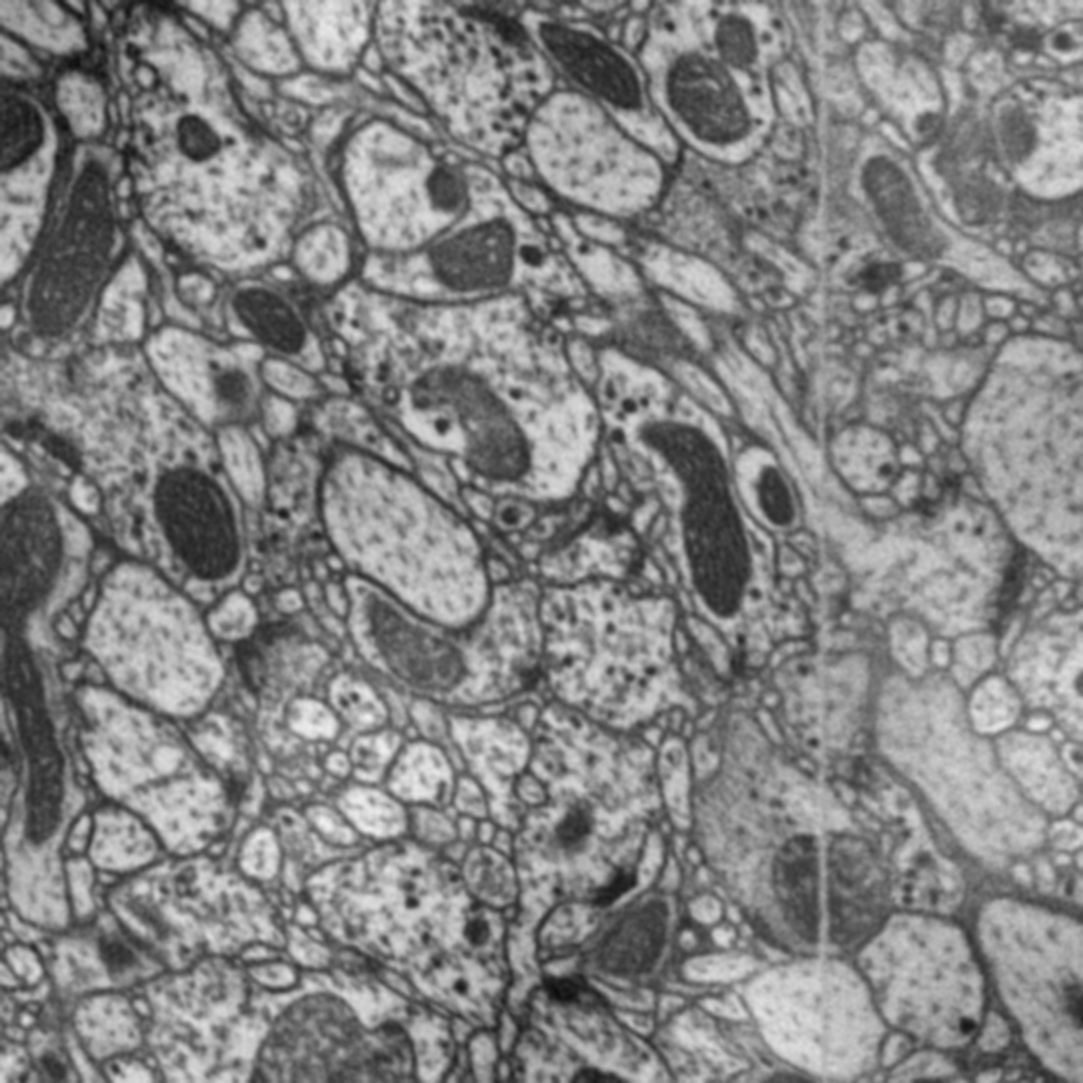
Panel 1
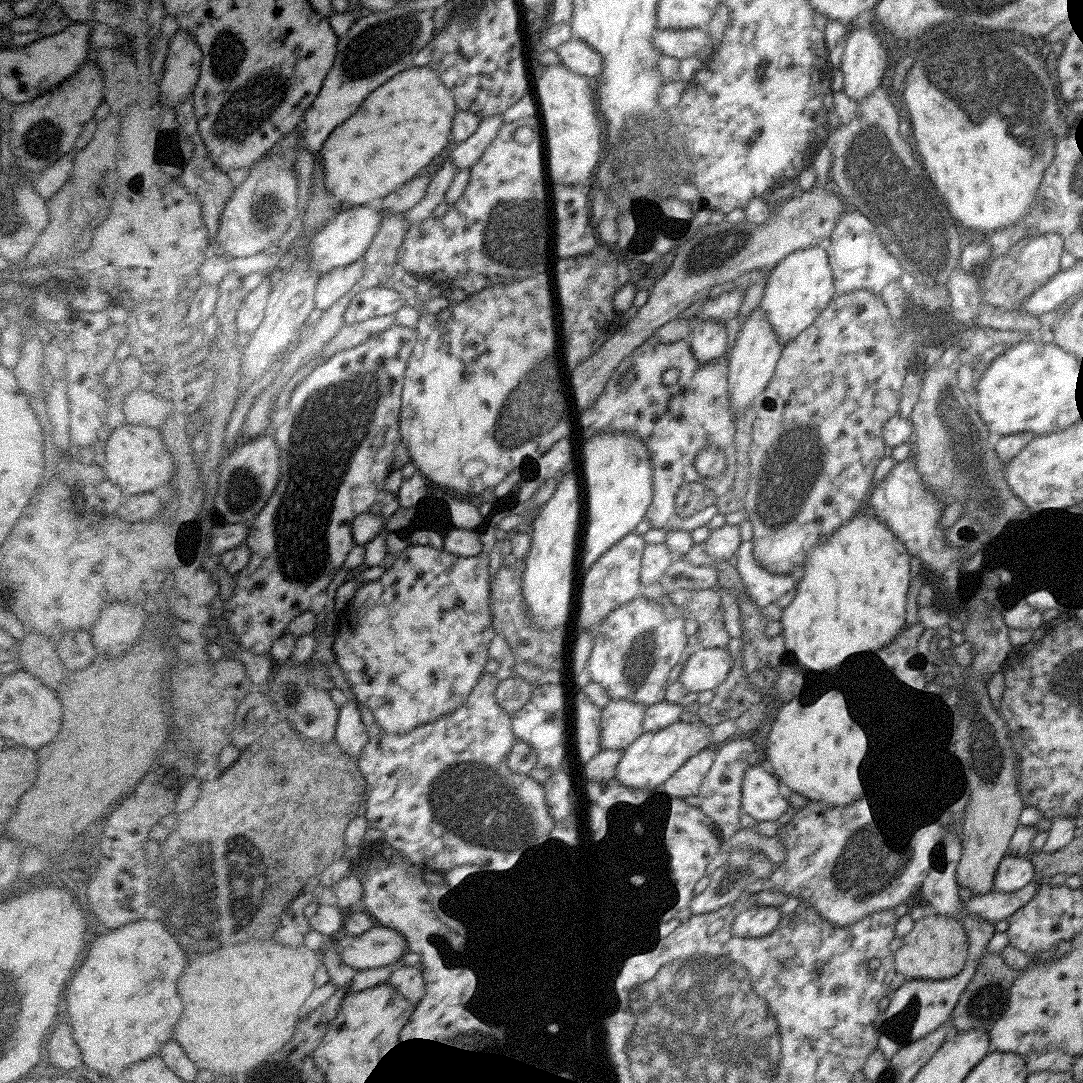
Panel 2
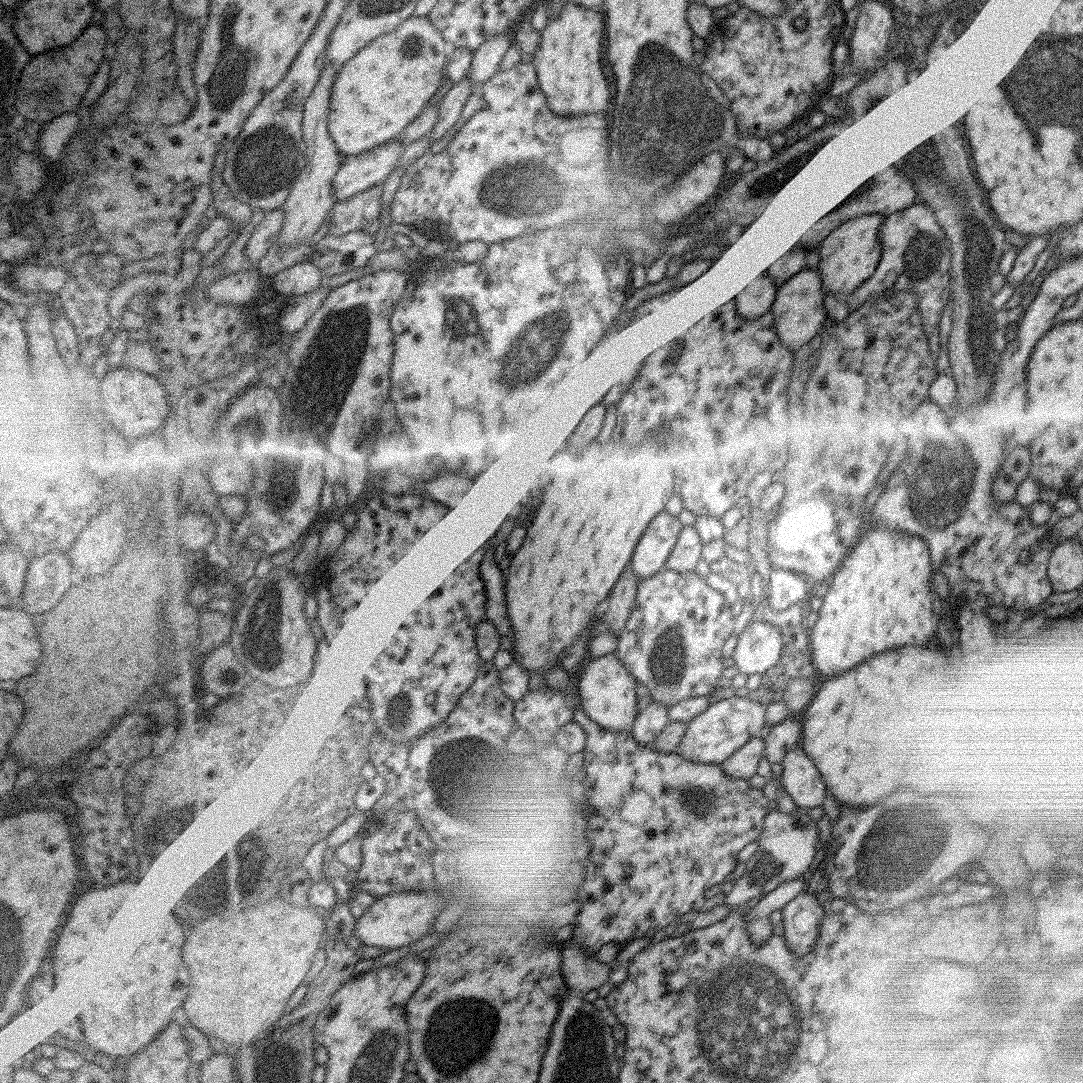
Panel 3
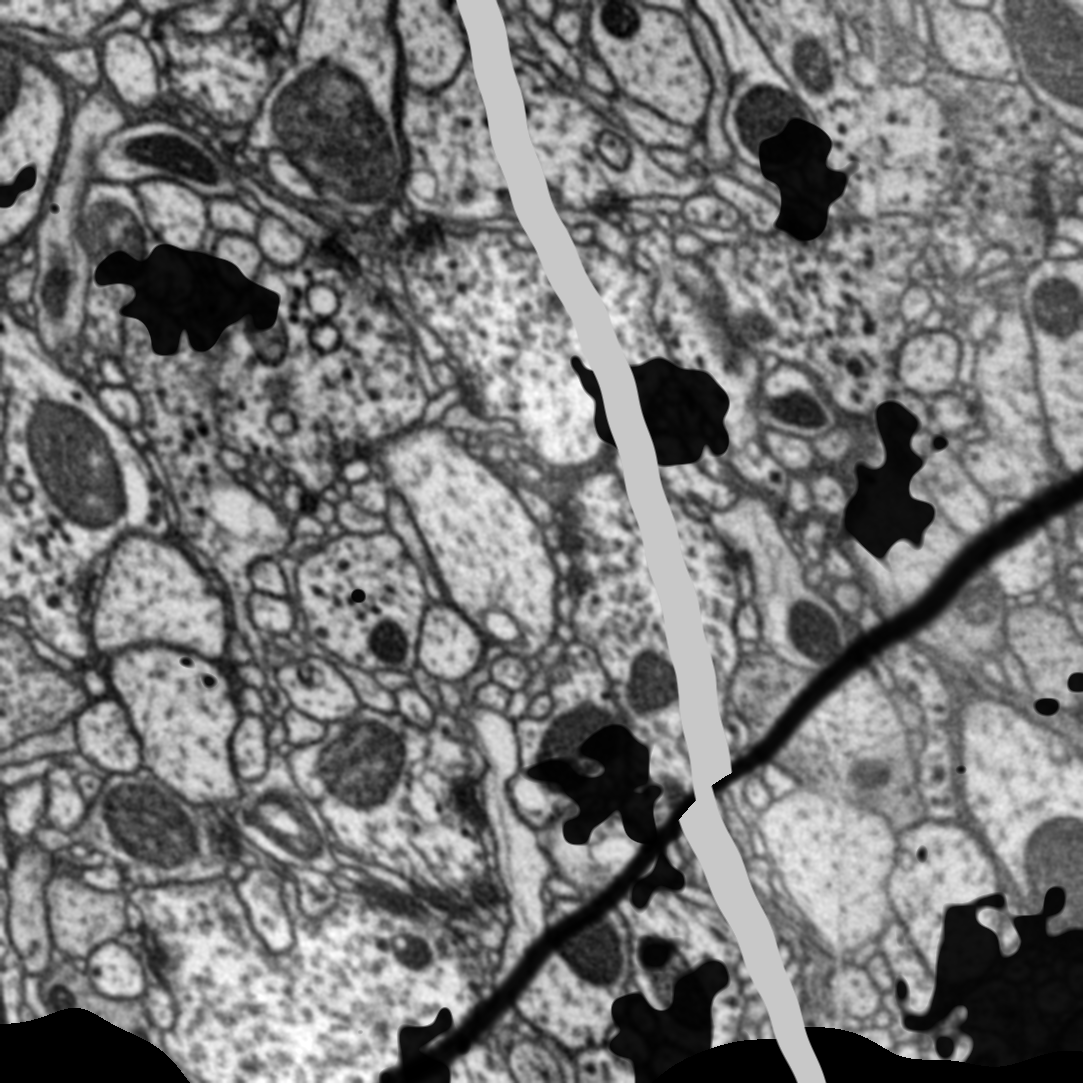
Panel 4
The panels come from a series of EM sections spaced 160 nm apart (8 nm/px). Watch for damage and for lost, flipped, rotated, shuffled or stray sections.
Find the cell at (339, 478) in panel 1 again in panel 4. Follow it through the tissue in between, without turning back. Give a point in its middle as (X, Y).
(491, 554)

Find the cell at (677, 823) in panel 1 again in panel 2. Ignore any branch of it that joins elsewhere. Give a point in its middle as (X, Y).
(350, 734)

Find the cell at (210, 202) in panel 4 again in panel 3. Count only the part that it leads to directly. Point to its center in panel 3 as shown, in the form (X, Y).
(785, 263)

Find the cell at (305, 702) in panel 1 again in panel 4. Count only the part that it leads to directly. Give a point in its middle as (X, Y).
(275, 616)

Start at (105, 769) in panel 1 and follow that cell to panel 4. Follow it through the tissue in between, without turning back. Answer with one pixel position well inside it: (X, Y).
(181, 706)

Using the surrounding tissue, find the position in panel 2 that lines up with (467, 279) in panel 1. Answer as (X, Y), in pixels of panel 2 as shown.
(529, 243)

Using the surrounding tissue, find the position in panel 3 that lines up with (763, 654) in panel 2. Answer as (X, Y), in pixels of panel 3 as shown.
(797, 637)

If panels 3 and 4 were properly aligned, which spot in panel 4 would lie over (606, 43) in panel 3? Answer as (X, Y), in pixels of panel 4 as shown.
(389, 34)

